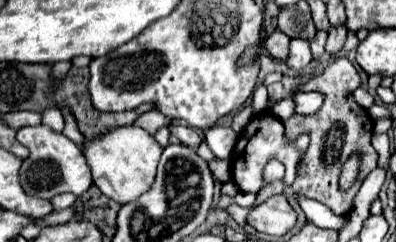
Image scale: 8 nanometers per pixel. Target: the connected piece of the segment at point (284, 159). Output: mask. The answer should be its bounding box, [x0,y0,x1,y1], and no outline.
[230,112,310,192]

